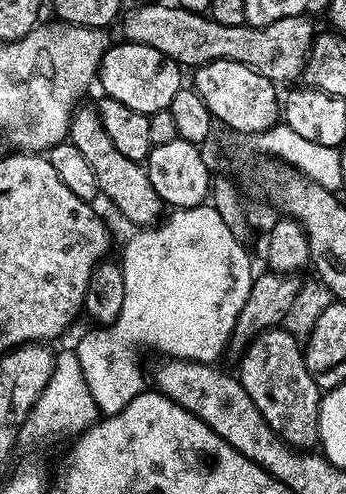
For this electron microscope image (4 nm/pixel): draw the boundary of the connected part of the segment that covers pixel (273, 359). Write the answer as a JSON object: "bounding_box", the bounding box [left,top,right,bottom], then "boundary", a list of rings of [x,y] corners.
{"bounding_box":[237,328,321,448],"boundary":[[[268,328],[255,335],[247,343],[242,351],[242,354],[244,354],[243,359],[239,362],[237,377],[240,384],[245,388],[249,400],[253,400],[253,404],[257,404],[257,412],[261,412],[261,416],[265,416],[265,424],[269,424],[269,428],[273,428],[273,432],[277,432],[279,438],[282,438],[288,446],[311,448],[319,440],[319,399],[321,389],[319,390],[318,384],[315,383],[317,381],[316,375],[305,364],[300,339],[298,342],[289,331],[283,329]]]}

